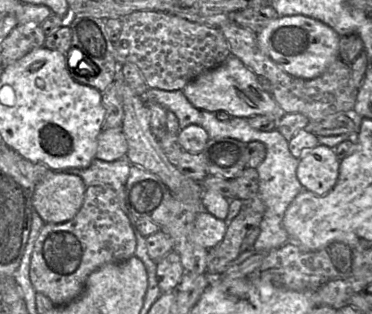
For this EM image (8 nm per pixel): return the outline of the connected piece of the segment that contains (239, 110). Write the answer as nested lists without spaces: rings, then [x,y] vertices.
[[[230,55],[223,64],[191,80],[182,91],[193,106],[208,112],[224,111],[232,117],[240,118],[263,115],[280,119],[283,115],[272,95],[260,86],[259,77],[233,55]]]

